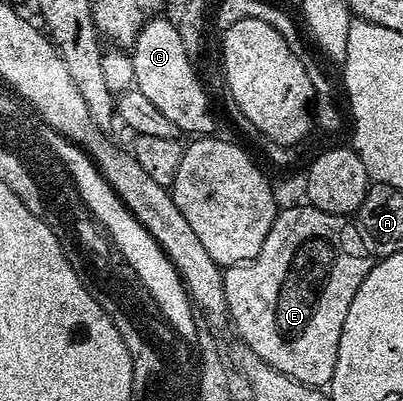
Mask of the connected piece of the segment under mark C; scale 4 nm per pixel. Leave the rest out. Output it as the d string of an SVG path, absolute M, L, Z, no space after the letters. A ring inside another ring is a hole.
M159 19L148 20L147 25L139 32L139 37L135 39L133 51L130 53L135 75L134 87L145 94L165 114L165 118L169 118L169 122L179 128L180 133L214 133L215 116L207 105L207 92L195 73L193 59L186 53L176 25L171 20Z

